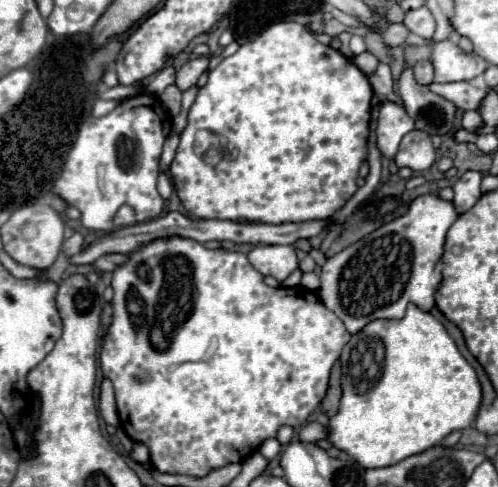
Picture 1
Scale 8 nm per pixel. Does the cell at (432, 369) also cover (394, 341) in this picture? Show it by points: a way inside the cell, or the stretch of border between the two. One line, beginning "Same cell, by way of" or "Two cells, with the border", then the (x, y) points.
Same cell, by way of (407, 365)

